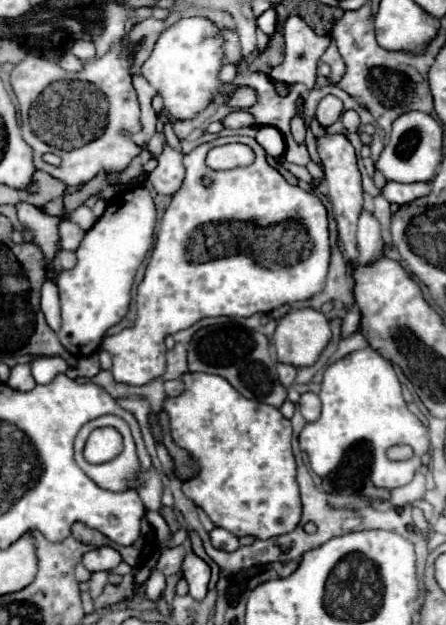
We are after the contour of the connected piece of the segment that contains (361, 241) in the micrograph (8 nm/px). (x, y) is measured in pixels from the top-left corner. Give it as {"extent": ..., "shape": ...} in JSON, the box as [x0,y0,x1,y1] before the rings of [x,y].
{"extent":[358,212,382,262],"shape":[[[360,212],[358,220],[358,252],[360,252],[360,262],[372,262],[382,256],[382,236],[380,236],[380,222],[368,212]]]}

